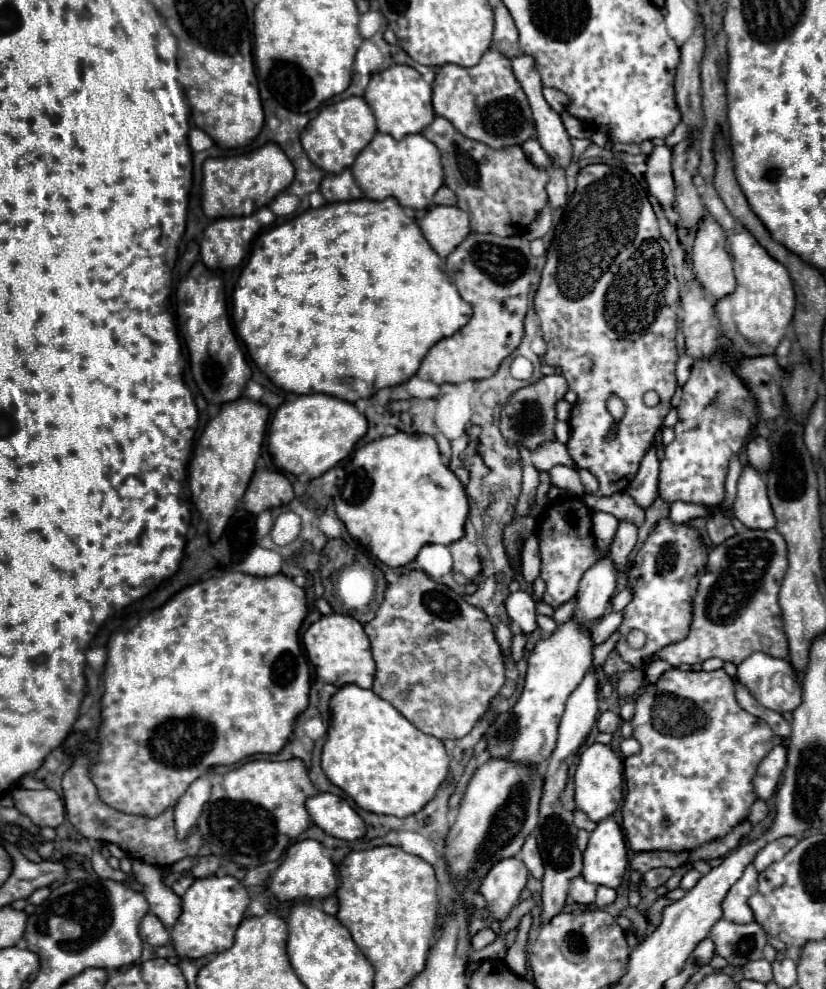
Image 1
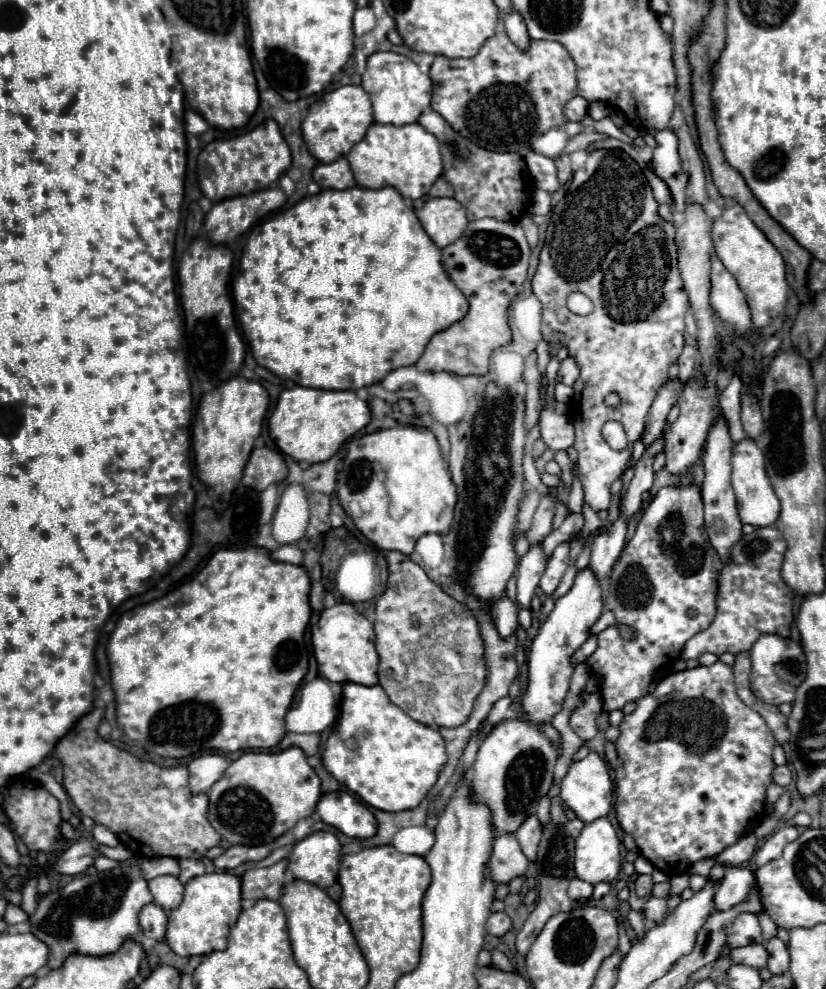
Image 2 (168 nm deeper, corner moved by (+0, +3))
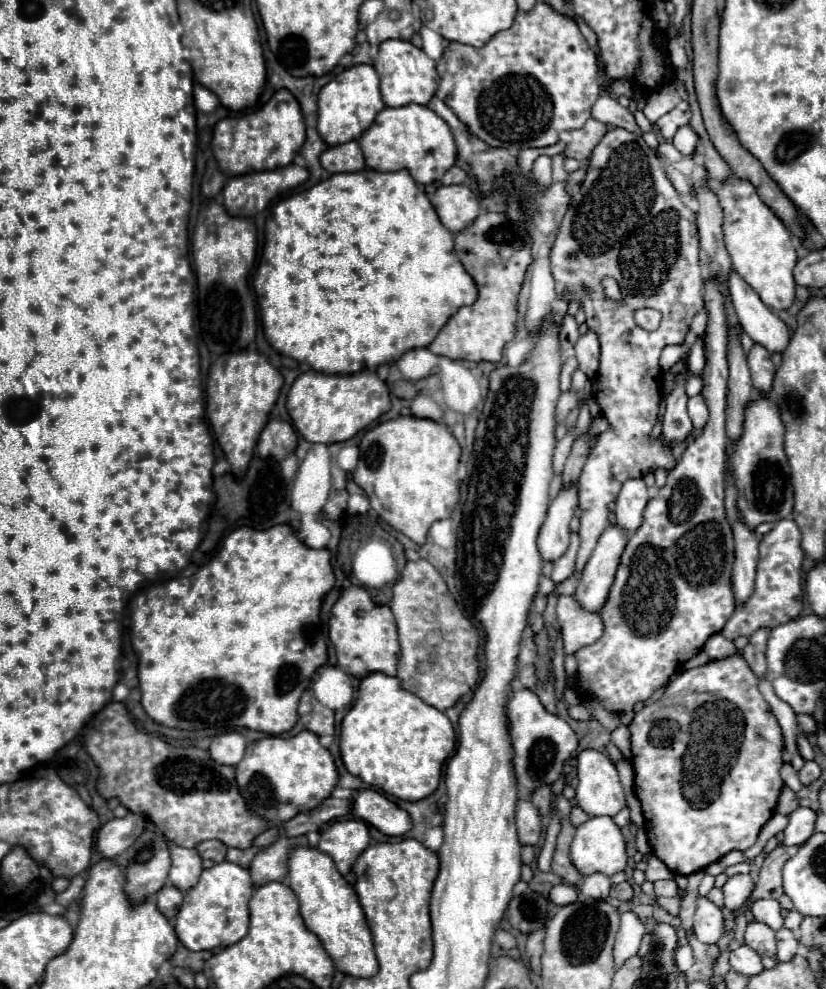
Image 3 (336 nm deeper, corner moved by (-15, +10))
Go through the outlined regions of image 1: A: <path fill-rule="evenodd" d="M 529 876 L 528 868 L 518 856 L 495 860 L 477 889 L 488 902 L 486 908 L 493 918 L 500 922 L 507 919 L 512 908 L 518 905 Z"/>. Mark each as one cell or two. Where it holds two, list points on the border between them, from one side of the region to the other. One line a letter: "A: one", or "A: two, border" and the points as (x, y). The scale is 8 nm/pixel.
A: one

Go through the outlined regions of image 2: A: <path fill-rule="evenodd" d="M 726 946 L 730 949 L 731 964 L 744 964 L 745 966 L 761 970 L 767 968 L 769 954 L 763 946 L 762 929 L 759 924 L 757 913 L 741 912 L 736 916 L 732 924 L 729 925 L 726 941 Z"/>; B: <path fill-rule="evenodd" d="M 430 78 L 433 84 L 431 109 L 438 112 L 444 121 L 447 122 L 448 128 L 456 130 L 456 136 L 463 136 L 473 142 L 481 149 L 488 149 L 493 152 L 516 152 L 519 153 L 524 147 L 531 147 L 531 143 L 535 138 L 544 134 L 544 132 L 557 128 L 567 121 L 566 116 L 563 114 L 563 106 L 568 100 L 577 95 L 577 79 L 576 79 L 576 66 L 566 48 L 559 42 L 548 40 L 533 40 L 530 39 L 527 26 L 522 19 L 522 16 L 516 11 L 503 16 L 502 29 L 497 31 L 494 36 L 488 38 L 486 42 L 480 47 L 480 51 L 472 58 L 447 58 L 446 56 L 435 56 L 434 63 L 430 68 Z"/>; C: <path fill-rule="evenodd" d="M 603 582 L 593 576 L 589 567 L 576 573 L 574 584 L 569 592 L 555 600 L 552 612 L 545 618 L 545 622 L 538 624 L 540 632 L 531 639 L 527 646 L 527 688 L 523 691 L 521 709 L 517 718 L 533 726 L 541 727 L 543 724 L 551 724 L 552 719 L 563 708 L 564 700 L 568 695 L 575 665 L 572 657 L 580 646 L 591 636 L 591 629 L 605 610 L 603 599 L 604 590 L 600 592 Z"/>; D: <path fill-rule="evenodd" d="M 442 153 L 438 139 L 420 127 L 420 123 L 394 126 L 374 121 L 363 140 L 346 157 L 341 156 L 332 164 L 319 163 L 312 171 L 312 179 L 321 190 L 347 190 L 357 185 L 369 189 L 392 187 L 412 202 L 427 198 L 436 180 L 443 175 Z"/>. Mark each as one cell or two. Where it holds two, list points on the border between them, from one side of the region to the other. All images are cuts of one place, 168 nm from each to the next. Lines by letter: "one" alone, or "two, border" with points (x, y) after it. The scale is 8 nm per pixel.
A: two, border (762, 943), (750, 943), (746, 946), (730, 949)
B: two, border (501, 29), (522, 51), (527, 49), (531, 39)
C: one
D: two, border (346, 157), (345, 159), (357, 184)

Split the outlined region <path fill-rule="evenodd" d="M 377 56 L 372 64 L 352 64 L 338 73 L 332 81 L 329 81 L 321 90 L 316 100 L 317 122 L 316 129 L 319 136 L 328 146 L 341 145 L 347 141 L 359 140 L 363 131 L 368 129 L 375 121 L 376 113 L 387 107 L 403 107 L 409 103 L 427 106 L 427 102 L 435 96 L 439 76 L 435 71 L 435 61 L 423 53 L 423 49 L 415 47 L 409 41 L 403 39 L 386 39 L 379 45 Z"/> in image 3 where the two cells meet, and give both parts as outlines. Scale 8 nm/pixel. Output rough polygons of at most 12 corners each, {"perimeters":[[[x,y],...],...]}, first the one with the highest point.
{"perimeters":[[[386,39],[372,65],[385,105],[427,106],[435,61],[403,39]],[[372,64],[319,90],[316,129],[331,147],[359,140],[386,106]]]}

